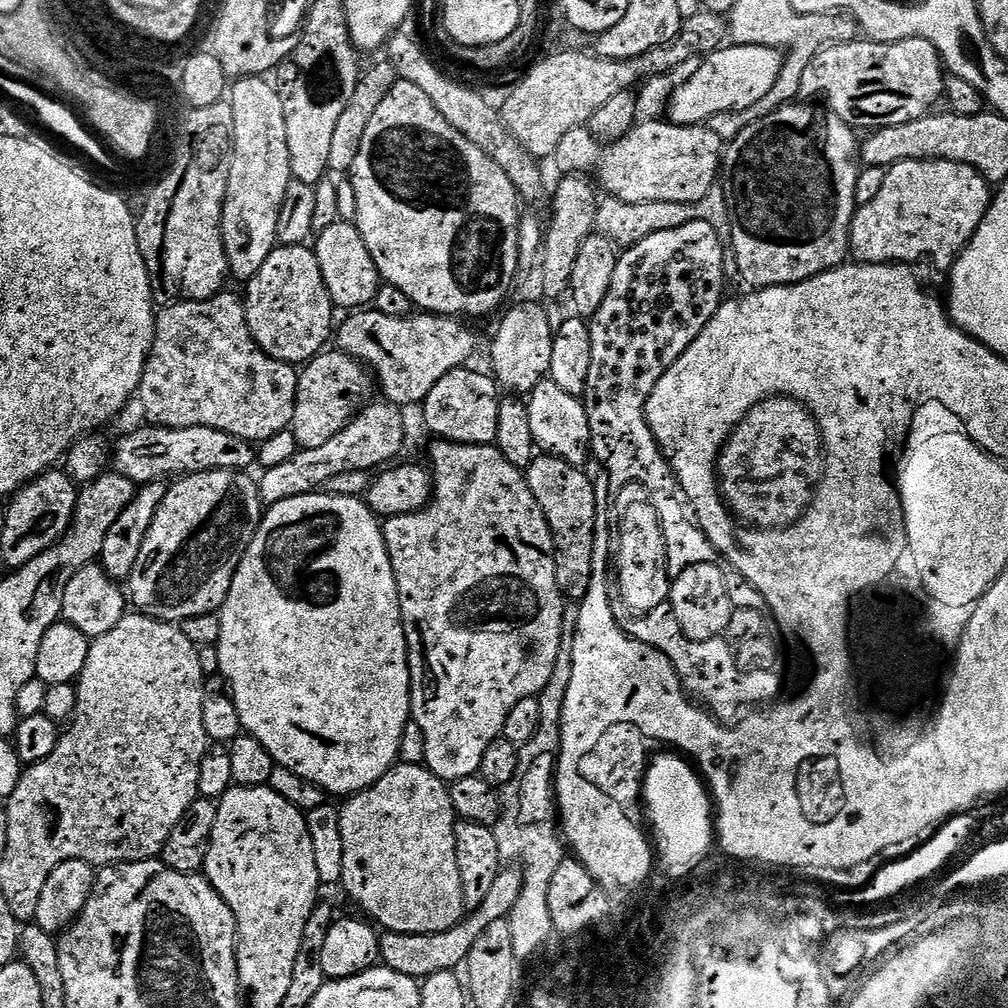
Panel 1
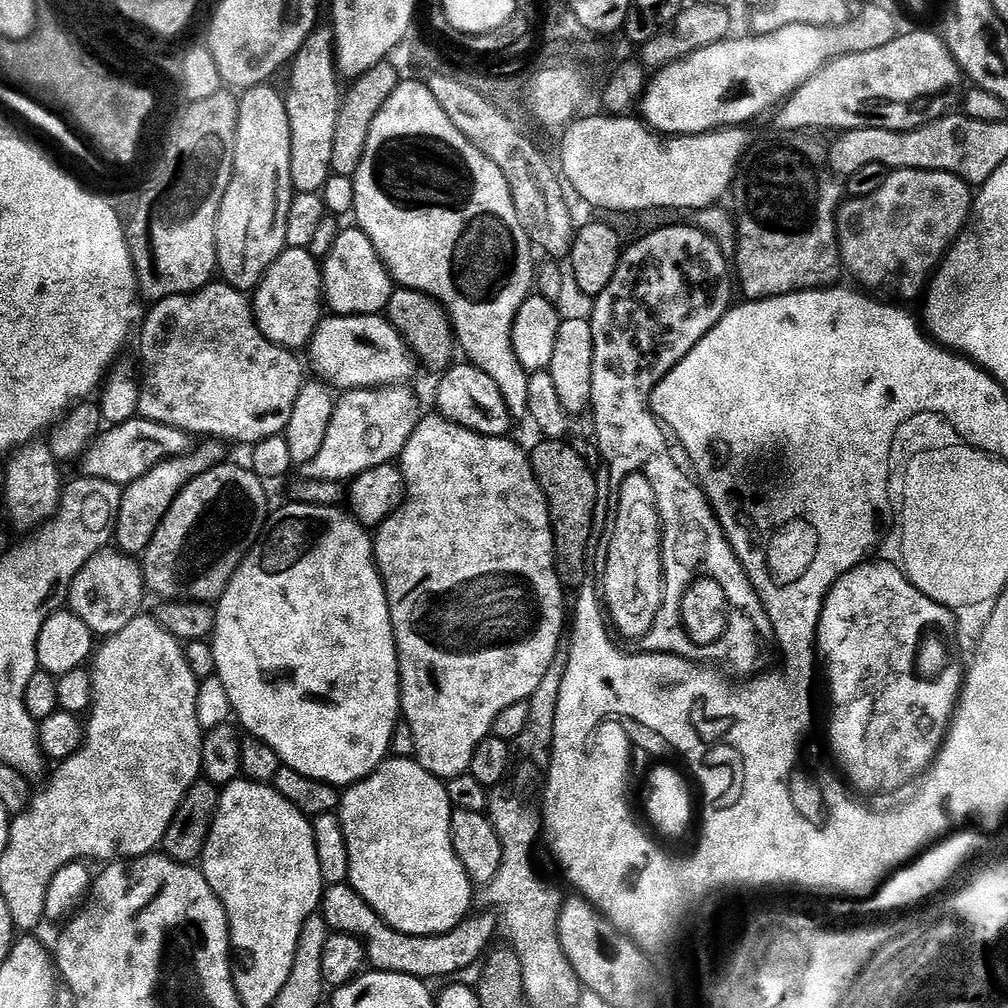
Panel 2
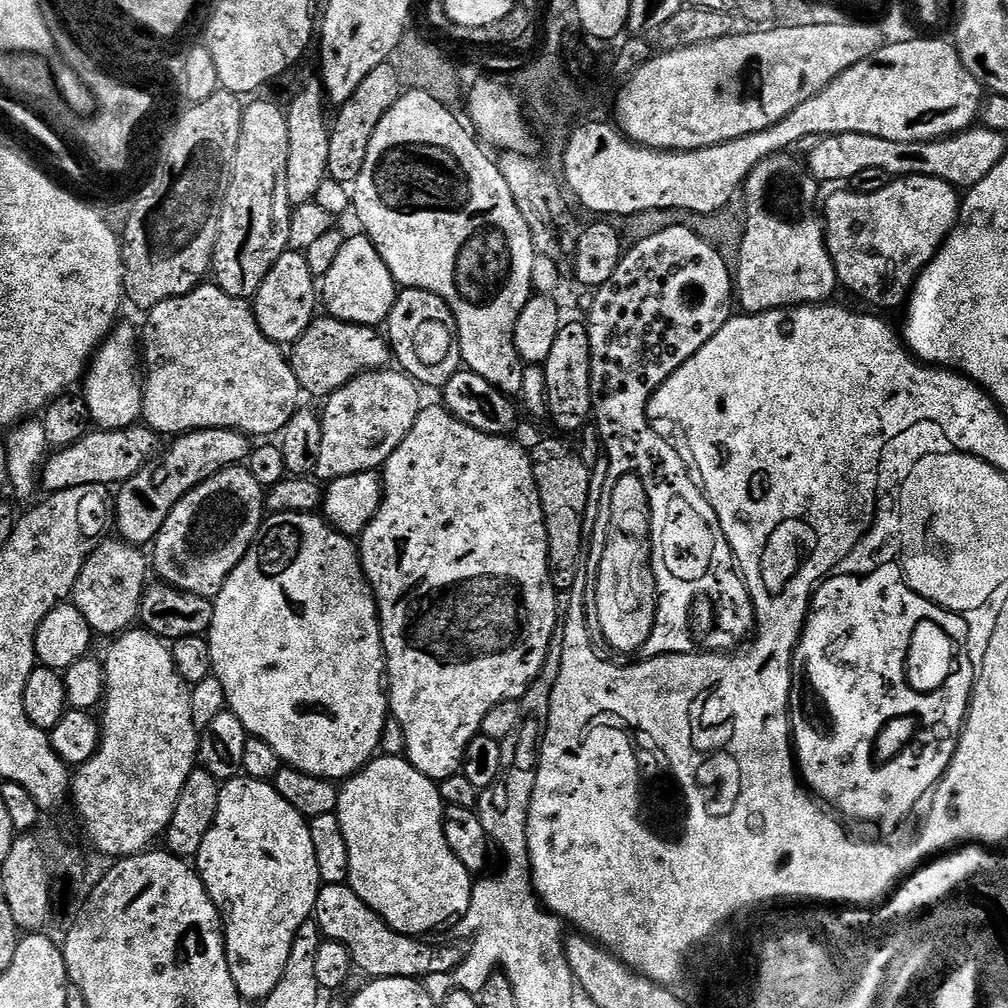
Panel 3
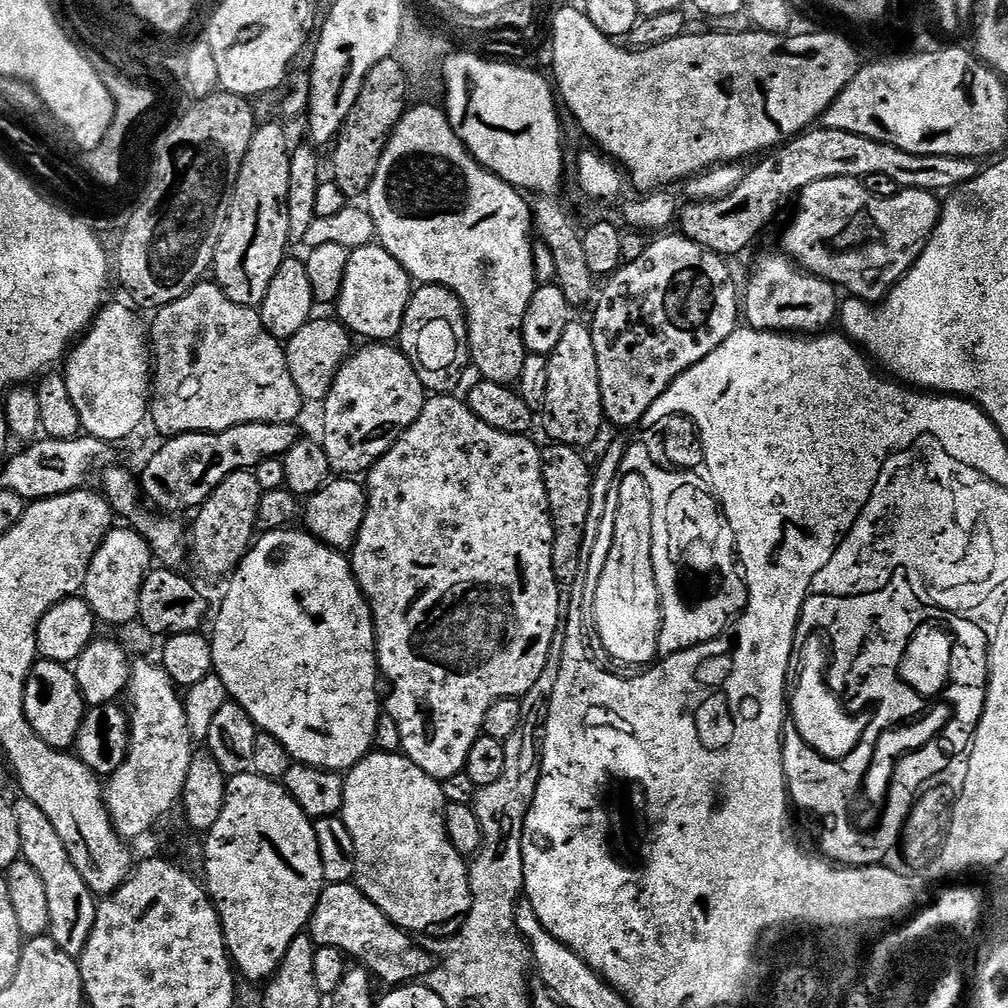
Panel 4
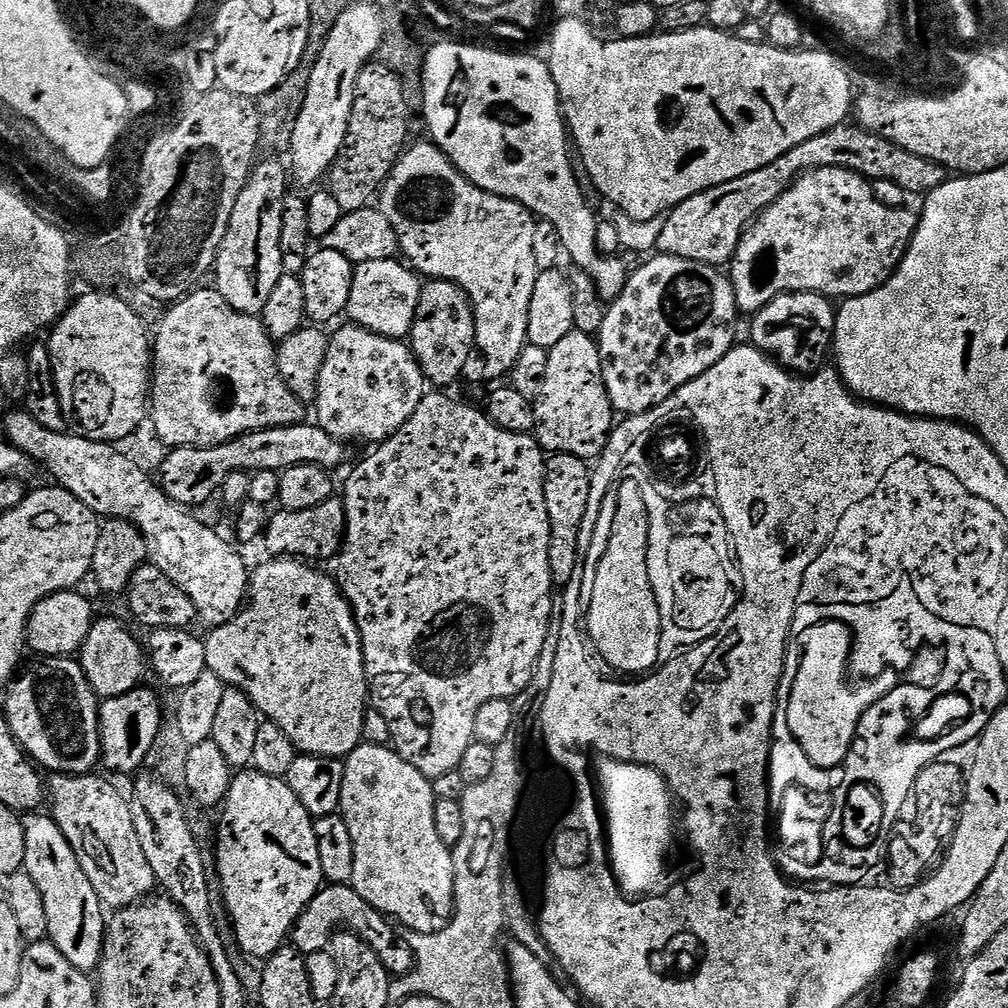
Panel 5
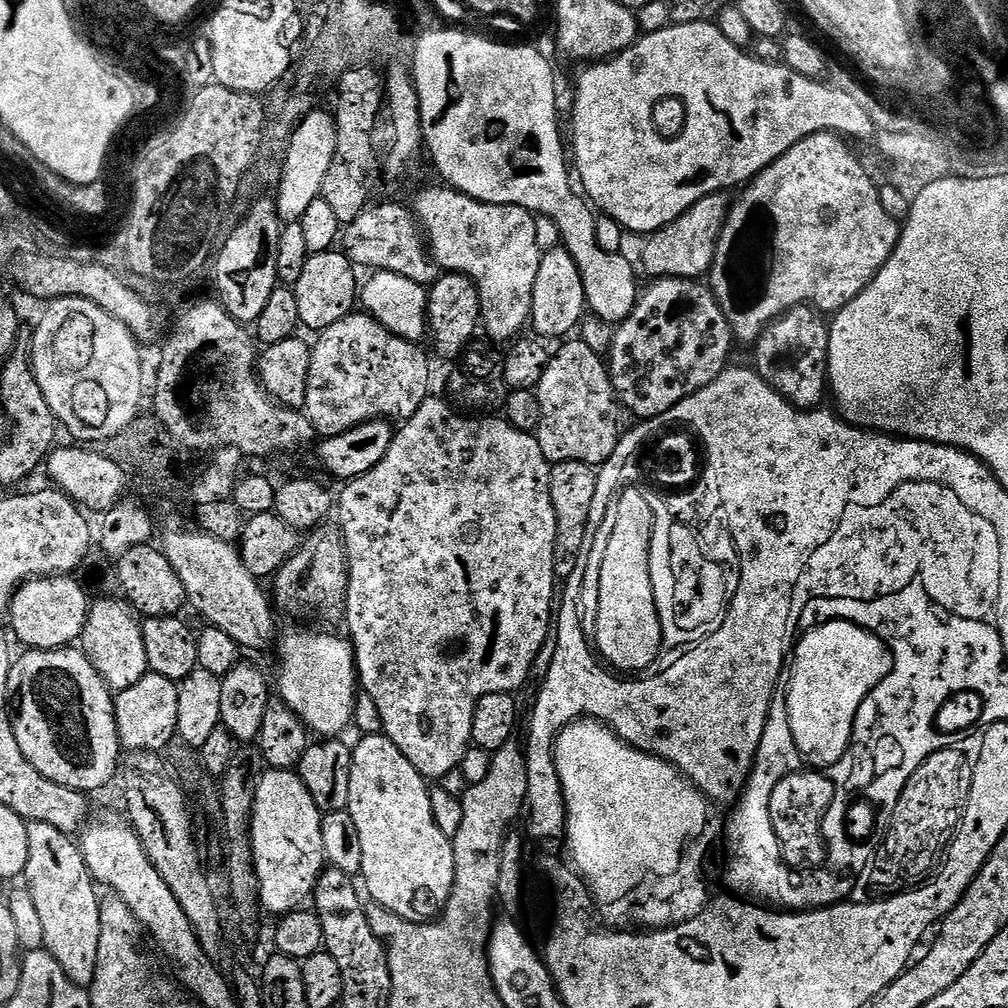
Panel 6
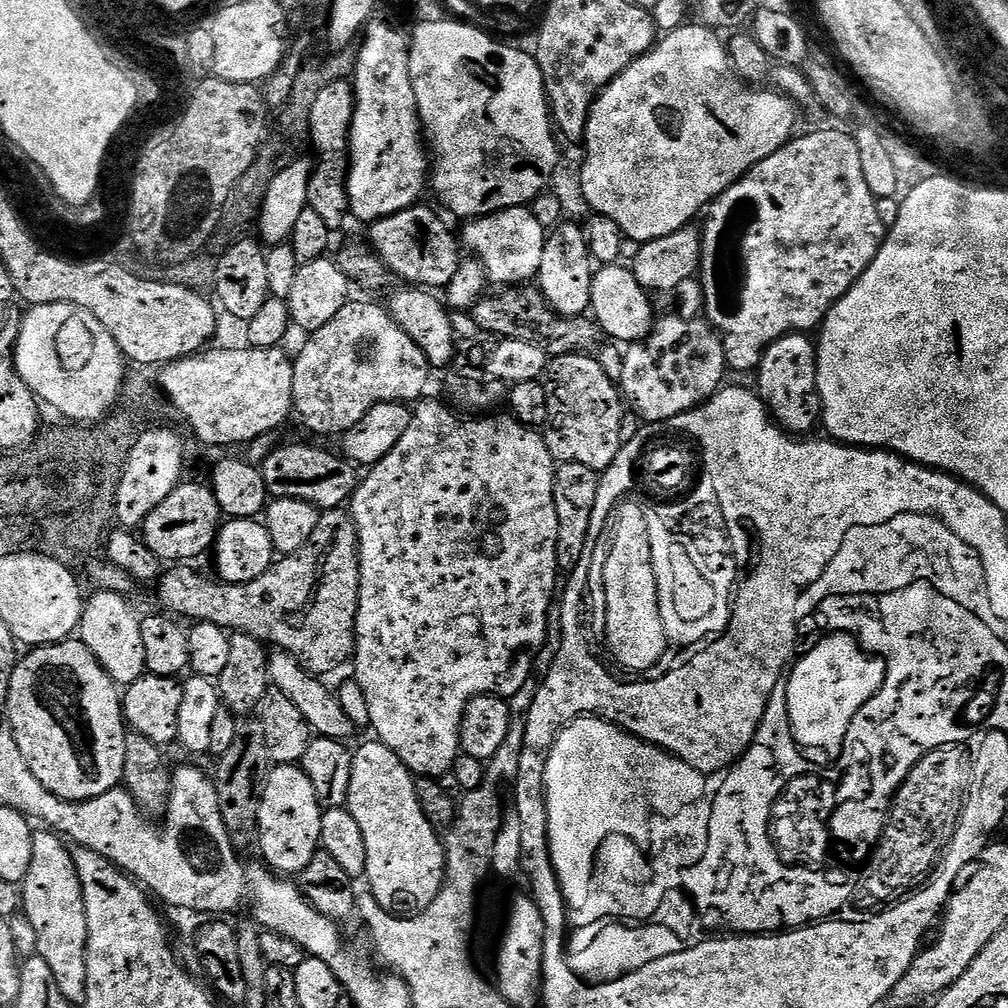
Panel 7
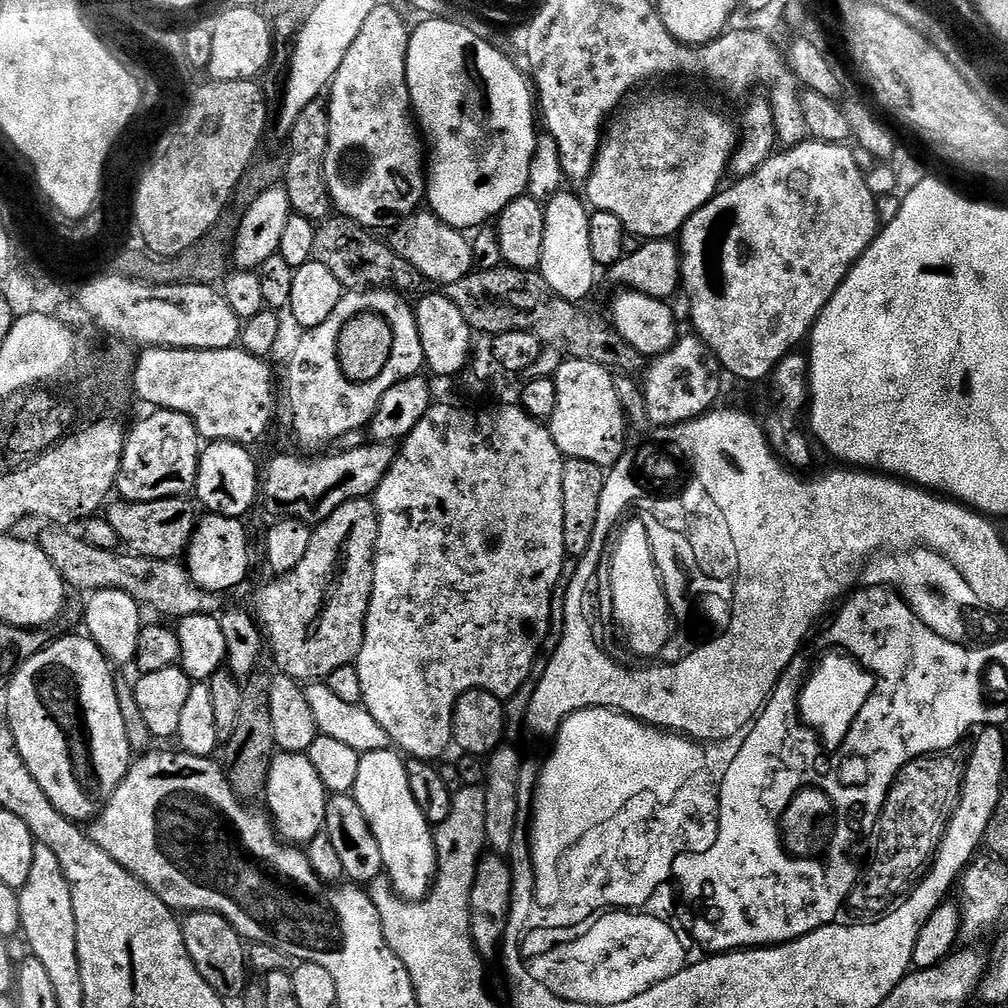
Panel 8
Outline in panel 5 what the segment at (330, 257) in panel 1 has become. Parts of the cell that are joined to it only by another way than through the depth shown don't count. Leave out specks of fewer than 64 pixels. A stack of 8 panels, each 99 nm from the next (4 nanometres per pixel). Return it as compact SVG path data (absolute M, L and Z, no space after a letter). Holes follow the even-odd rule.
M399 259L355 265L347 319L357 324L359 328L365 328L391 340L404 340L411 337L421 287L421 277L407 263Z

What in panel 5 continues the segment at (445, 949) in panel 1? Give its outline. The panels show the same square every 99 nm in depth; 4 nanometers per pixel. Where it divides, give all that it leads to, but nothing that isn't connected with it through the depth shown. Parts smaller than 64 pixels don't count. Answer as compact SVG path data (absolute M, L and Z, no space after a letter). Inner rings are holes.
M328 884L321 887L308 905L302 910L302 914L296 920L296 925L292 928L290 937L291 947L298 949L306 958L315 952L323 952L331 945L332 935L341 929L349 932L356 932L363 940L372 947L382 958L382 966L393 977L404 978L416 967L416 955L410 946L408 936L399 936L397 925L384 916L366 898L362 898L357 892L346 884Z

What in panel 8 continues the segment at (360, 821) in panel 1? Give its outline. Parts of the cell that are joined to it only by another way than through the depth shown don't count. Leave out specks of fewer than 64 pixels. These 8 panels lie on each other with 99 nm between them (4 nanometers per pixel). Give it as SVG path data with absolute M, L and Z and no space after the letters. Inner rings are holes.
M399 751L365 752L358 762L358 782L354 782L351 795L355 796L374 838L382 852L383 875L392 886L392 891L401 900L419 902L429 895L436 879L436 838L433 825L426 822L426 814L418 810L414 794L410 794L410 778L405 757Z

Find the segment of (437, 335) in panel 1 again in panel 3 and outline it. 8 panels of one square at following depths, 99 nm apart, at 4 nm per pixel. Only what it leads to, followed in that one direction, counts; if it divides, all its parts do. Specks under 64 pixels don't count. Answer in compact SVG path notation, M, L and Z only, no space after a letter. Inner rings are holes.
M331 318L313 319L310 327L290 348L292 369L301 389L312 396L327 398L364 372L389 367L390 345L376 328Z

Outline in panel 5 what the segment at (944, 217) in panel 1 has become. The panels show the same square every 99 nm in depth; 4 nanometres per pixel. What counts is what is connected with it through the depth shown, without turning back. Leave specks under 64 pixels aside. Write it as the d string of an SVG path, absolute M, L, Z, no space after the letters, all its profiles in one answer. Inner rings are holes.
M814 168L799 176L798 179L789 185L788 189L778 197L772 205L764 212L760 213L755 220L749 224L738 242L736 253L732 255L730 265L730 279L732 289L736 295L736 306L741 313L755 314L762 310L774 298L778 298L783 292L819 292L821 296L829 298L851 298L854 296L864 296L867 292L873 292L876 288L881 288L885 282L892 277L892 273L900 266L900 259L904 257L904 251L910 246L910 242L916 233L918 216L915 211L911 212L911 207L891 208L882 206L878 198L874 198L874 190L871 183L865 177L859 176L856 172L851 172L845 168Z

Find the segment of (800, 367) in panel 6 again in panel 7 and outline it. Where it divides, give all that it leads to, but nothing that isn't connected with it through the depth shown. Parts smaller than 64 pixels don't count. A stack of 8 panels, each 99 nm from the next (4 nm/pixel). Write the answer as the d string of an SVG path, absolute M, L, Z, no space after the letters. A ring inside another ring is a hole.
M791 332L778 338L760 359L759 368L755 369L755 391L768 406L772 419L793 434L812 434L822 420L822 405L818 390L818 344L811 335L803 332Z

